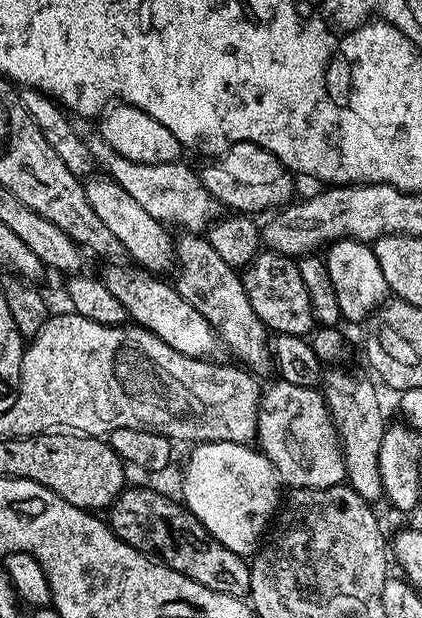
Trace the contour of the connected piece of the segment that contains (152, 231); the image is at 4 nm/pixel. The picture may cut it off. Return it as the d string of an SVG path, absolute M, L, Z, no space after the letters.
M111 178L96 179L87 181L84 193L90 206L94 206L94 214L98 214L110 234L114 234L114 238L122 242L125 253L129 257L133 256L136 259L133 261L139 267L156 274L164 274L171 264L173 267L174 240L168 237L169 229L146 214L146 210L142 210L142 206L138 206L138 202L134 202L134 198L130 198L130 194L126 194L126 190L122 190L122 186L118 186Z

